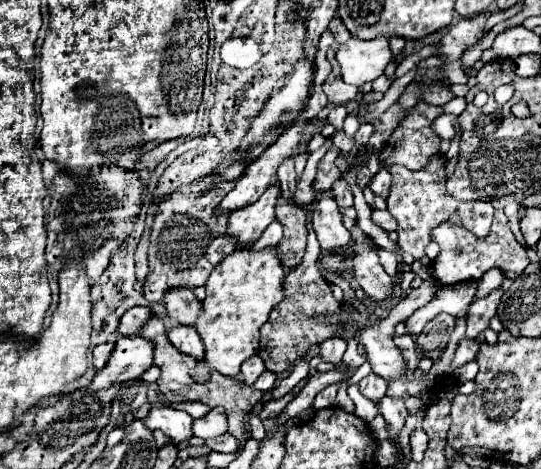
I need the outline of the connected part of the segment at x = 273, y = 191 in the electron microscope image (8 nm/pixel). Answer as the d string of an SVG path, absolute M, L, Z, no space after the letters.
M270 185L256 203L230 213L228 233L238 237L238 247L258 241L262 231L275 220L275 207L280 197L278 185Z

